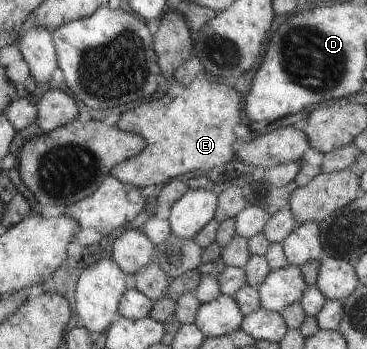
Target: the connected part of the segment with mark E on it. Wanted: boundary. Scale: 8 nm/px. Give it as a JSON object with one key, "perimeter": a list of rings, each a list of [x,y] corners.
{"perimeter":[[[202,76],[187,85],[171,78],[164,95],[125,111],[114,124],[121,131],[142,137],[145,147],[137,155],[113,166],[108,175],[147,191],[187,171],[209,171],[226,164],[235,153],[231,144],[235,140],[233,127],[239,123],[239,117],[241,95],[230,85],[223,81],[209,82]]]}

